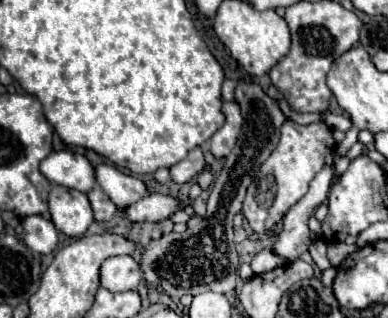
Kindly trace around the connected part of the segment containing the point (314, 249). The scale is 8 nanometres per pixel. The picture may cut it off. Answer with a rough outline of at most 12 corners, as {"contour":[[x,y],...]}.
{"contour":[[312,242],[308,252],[320,270],[330,266],[326,244]]}

